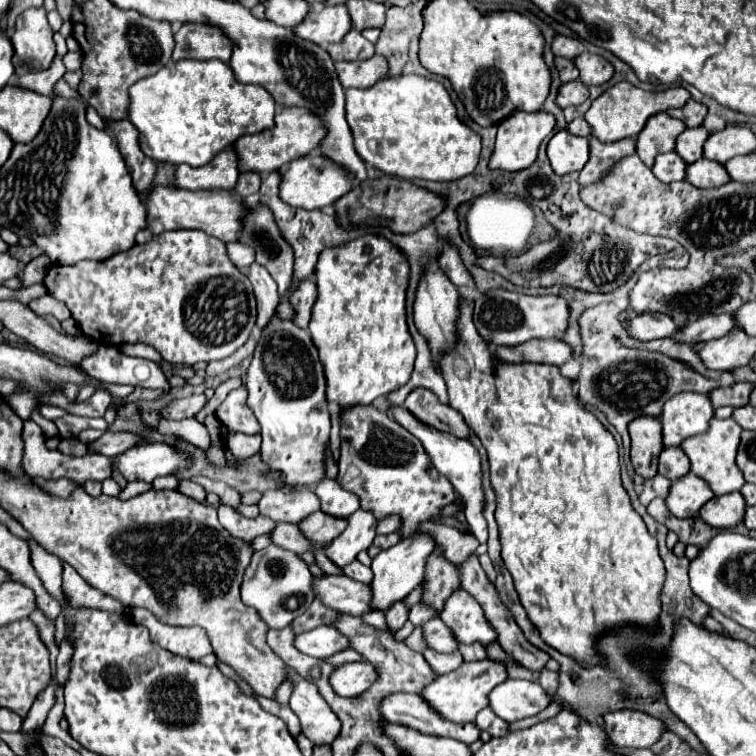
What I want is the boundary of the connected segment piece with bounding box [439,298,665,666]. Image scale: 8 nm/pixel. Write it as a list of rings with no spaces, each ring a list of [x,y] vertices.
[[[461,298],[455,326],[457,344],[441,356],[439,366],[447,382],[449,404],[477,432],[489,456],[505,568],[511,572],[519,600],[541,638],[583,666],[595,666],[601,658],[597,656],[593,638],[605,628],[615,628],[623,622],[655,626],[661,612],[661,582],[665,578],[657,540],[633,510],[629,494],[621,484],[617,442],[591,410],[579,406],[573,380],[563,378],[557,366],[535,362],[509,364],[499,360],[495,364],[487,342],[473,324],[473,300]]]

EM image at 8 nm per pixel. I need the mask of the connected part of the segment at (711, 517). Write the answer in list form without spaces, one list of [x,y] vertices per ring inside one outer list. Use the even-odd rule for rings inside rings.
[[[739,492],[711,498],[701,510],[699,516],[705,524],[713,528],[735,528],[745,514],[745,500]]]

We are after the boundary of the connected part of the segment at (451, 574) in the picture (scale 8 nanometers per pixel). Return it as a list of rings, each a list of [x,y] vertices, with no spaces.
[[[437,546],[437,550],[429,556],[427,568],[425,568],[425,594],[423,602],[435,606],[441,612],[441,606],[449,594],[459,588],[459,572],[455,564],[443,558],[443,548]]]

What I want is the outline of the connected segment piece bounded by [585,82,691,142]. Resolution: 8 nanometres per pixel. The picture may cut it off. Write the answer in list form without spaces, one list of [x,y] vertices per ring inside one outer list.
[[[619,82],[611,88],[607,88],[599,98],[593,100],[591,108],[585,114],[585,120],[591,126],[591,138],[597,138],[601,142],[617,142],[623,138],[637,136],[643,130],[649,116],[653,116],[657,112],[665,112],[669,108],[679,108],[689,98],[691,98],[691,94],[681,86],[669,88],[663,92],[645,92],[629,82]]]

